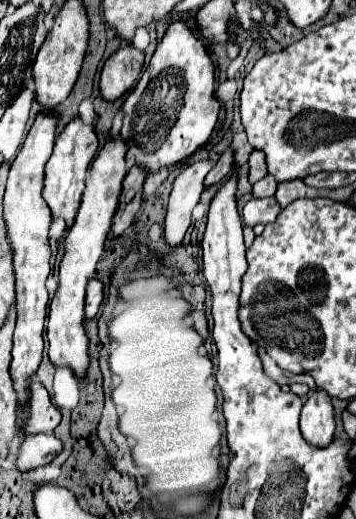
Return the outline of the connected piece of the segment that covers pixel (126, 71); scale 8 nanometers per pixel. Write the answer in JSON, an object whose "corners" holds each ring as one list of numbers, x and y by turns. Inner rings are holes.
{"corners":[[132,46,116,50,102,68,100,74,100,94,104,100,114,102,124,96,142,72,144,54]]}

